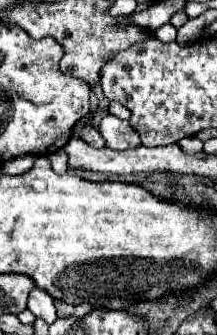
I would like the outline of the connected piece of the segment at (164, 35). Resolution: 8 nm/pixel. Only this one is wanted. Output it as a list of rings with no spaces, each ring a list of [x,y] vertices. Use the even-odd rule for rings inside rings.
[[[167,22],[167,24],[163,24],[161,28],[155,30],[155,36],[157,36],[161,42],[173,42],[173,40],[177,38],[177,28],[175,28],[171,22]]]

